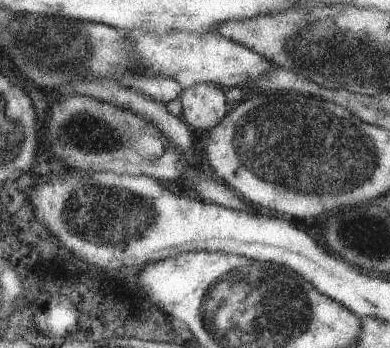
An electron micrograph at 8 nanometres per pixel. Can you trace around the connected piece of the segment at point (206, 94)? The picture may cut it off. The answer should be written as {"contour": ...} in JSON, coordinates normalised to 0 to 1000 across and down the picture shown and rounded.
{"contour":[[[508,239],[472,256],[462,293],[467,342],[495,374],[538,376],[590,319],[572,256],[544,239]]]}

